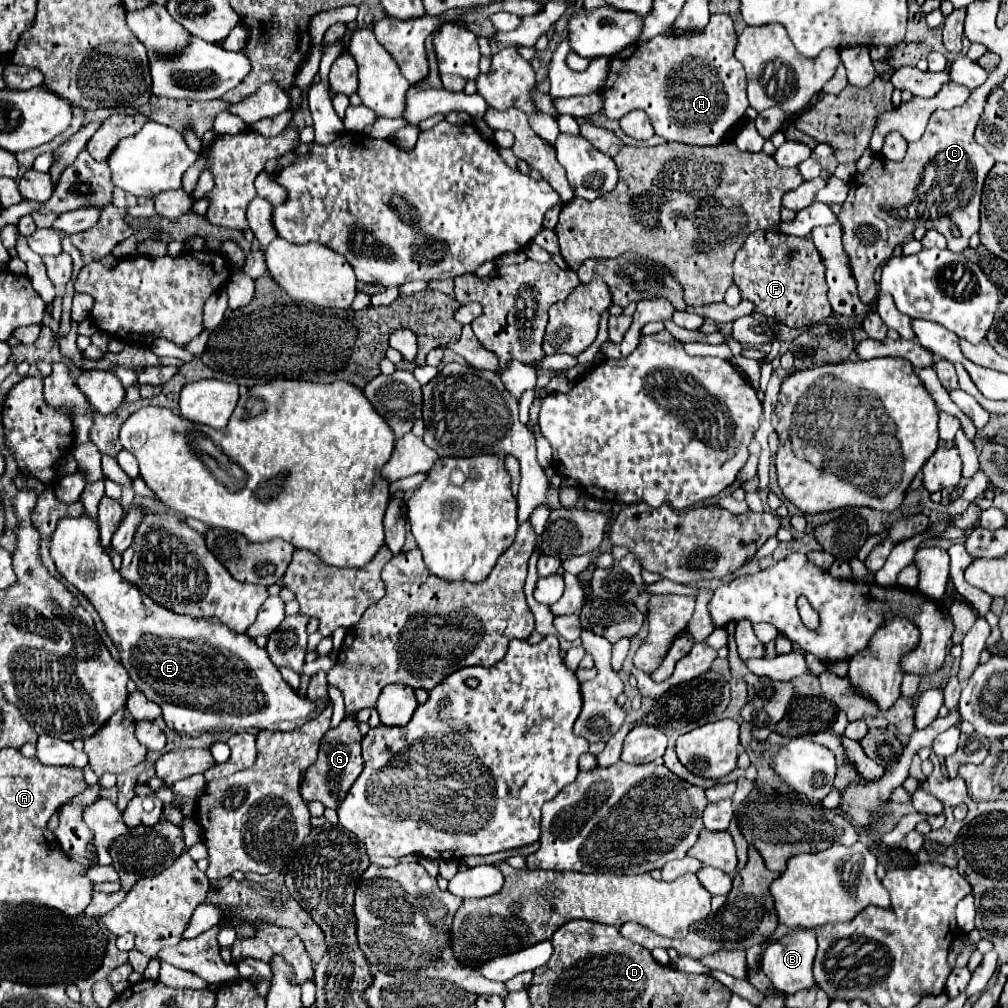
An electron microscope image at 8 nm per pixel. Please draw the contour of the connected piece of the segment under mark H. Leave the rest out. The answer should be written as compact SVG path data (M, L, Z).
M713 14L705 30L697 36L655 36L647 42L635 42L625 48L621 54L611 58L611 70L601 90L605 98L603 114L609 120L619 120L631 110L645 110L655 134L665 138L667 142L681 142L691 146L717 146L725 132L737 124L745 110L749 108L747 102L747 80L745 70L739 60L733 56L737 44L737 34L733 30L733 20L729 14Z

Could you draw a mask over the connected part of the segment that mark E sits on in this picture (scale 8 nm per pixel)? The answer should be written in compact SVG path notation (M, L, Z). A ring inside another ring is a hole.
M89 514L77 518L67 516L59 520L51 538L51 558L59 574L79 592L83 592L93 608L99 612L107 634L121 654L121 664L125 666L137 688L149 700L161 706L163 718L171 730L185 736L199 736L211 730L293 730L319 716L321 706L315 706L311 700L299 696L289 684L285 684L267 650L259 648L247 634L235 634L225 624L219 624L219 620L181 616L167 608L161 608L149 596L139 592L139 588L123 580L113 568L109 554L101 546L99 528Z

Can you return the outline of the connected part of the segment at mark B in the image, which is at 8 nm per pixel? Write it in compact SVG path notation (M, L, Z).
M797 928L797 930L791 930L789 934L785 934L783 938L775 940L775 942L769 942L765 946L763 960L761 960L761 970L771 980L775 990L779 990L785 996L797 994L799 990L807 990L807 988L815 986L815 980L813 980L813 958L815 958L815 952L817 952L815 930Z

